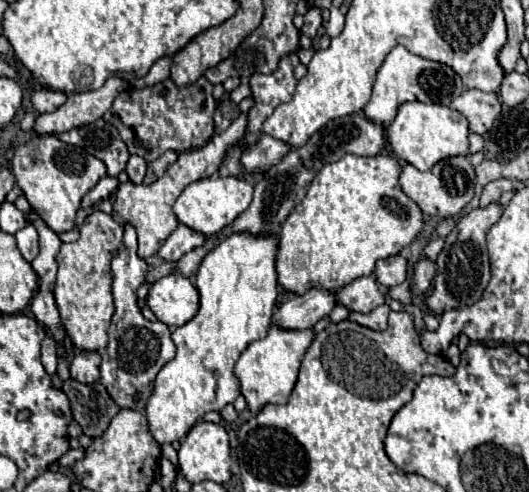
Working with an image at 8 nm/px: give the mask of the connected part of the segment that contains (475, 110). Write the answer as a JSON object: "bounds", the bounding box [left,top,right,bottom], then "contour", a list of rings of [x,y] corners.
{"bounds":[450,90,500,134],"contour":[[[464,90],[450,106],[468,118],[470,132],[476,134],[484,134],[486,130],[490,130],[500,114],[500,100],[496,92]]]}

